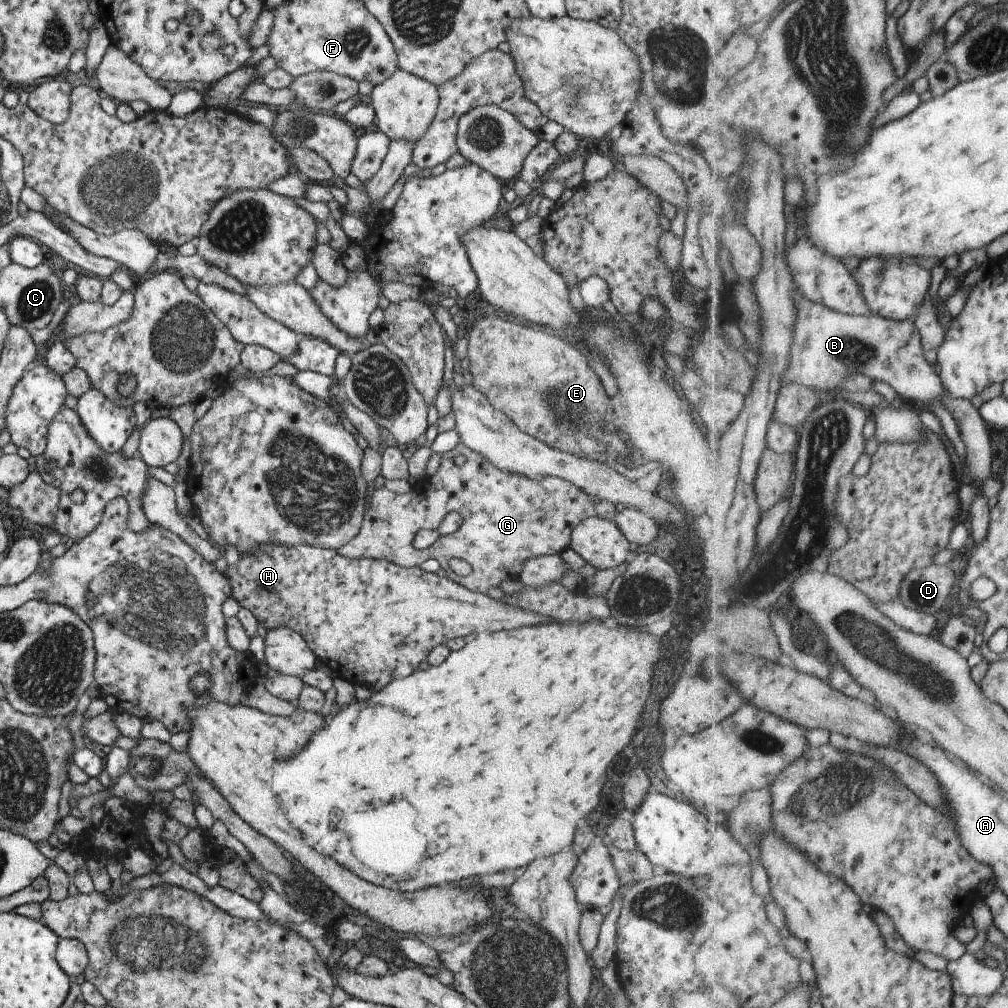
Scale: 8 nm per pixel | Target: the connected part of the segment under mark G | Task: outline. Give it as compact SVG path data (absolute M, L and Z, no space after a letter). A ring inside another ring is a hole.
M460 440L453 448L453 450L440 455L441 462L439 462L439 468L437 468L437 472L435 472L433 476L426 477L425 479L411 481L411 486L407 492L395 495L389 490L386 490L384 487L377 488L373 494L371 494L371 498L369 498L369 504L366 504L366 510L362 514L361 525L359 526L357 535L352 540L349 540L345 545L342 545L336 552L340 556L349 559L359 559L364 557L369 559L387 560L392 564L404 568L419 567L422 562L425 562L428 559L433 559L435 562L439 562L439 565L445 570L445 578L447 578L449 581L462 585L464 588L467 588L472 592L486 595L489 588L499 587L500 584L506 580L517 580L521 570L523 569L523 564L526 561L529 561L531 558L546 555L560 555L560 553L568 548L570 533L573 531L573 528L577 527L577 524L580 524L583 520L592 517L598 517L612 521L614 516L617 514L612 503L609 503L604 499L591 497L590 495L587 495L582 489L579 489L576 485L571 484L571 482L566 482L565 480L559 479L558 477L545 476L539 479L531 479L522 475L512 474L506 471L499 471L497 468L493 467L493 464L490 464L479 454L476 454L469 448L466 448L460 442ZM455 456L463 456L463 464L461 464L461 466L455 466L455 464L453 464L453 458L455 458ZM451 511L457 511L461 516L461 520L463 521L461 522L461 526L457 528L457 531L453 532L453 534L438 536L435 542L433 542L433 544L424 550L415 550L415 548L412 546L412 539L415 537L415 532L418 532L422 529L435 531L439 526L439 523L443 520L445 514ZM448 558L457 558L459 560L466 561L467 564L469 564L471 567L471 573L467 574L465 577L455 575L446 564Z

